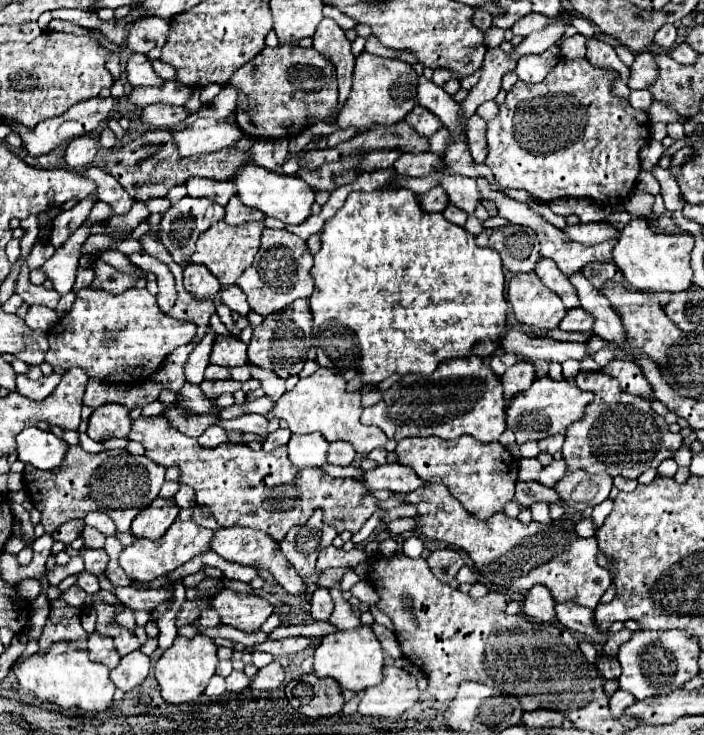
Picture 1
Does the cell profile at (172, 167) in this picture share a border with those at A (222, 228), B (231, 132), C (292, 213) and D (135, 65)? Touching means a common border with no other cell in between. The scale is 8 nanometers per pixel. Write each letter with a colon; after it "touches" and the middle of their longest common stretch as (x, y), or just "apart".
A: apart
B: touches (198, 153)
C: touches (237, 169)
D: apart

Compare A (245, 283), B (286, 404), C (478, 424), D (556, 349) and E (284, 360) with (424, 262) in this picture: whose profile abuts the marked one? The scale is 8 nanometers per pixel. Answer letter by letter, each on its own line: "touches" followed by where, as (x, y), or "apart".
A: touches (311, 278)
B: touches (335, 371)
C: touches (444, 361)
D: touches (501, 336)
E: touches (312, 322)

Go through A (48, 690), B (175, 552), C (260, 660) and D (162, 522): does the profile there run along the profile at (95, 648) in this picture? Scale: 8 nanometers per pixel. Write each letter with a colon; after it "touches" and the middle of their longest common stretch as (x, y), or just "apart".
A: touches (97, 661)
B: apart
C: apart
D: apart

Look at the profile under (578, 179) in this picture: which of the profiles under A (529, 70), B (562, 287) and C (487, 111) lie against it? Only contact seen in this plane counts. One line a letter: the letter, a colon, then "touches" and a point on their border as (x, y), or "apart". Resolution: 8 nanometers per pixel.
A: touches (544, 77)
B: apart
C: touches (495, 117)

